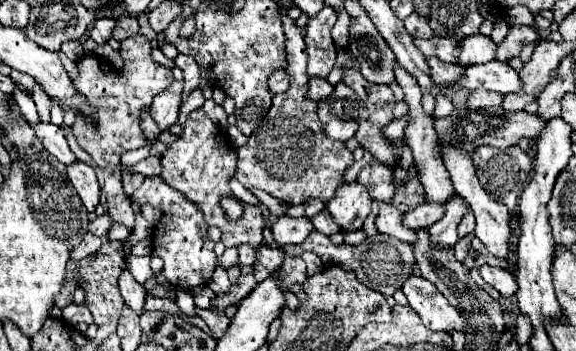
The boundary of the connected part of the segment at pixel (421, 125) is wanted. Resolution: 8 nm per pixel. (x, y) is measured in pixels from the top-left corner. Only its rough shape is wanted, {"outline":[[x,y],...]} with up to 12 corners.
{"outline":[[402,65],[394,67],[408,103],[404,143],[420,167],[426,199],[454,195],[438,155],[432,117],[420,105],[422,89]]}

